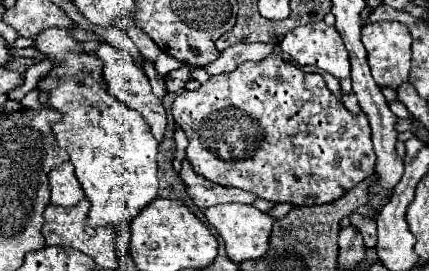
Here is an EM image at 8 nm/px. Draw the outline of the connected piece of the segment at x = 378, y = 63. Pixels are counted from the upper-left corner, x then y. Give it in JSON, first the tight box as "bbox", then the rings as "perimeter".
{"bbox":[362,21,412,89],"perimeter":[[[380,21],[380,23],[366,23],[362,27],[362,43],[368,51],[368,63],[372,69],[372,77],[378,85],[398,89],[404,81],[408,81],[410,73],[410,45],[412,37],[406,25],[398,21]]]}

